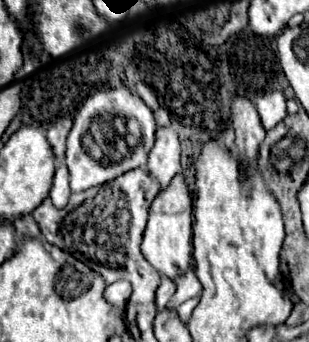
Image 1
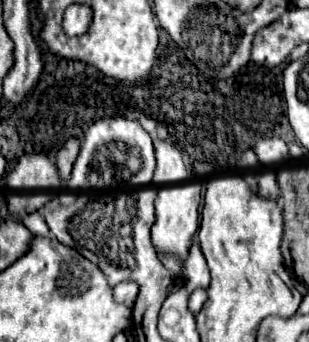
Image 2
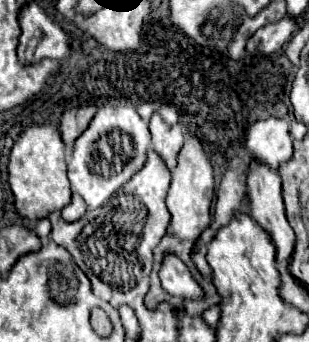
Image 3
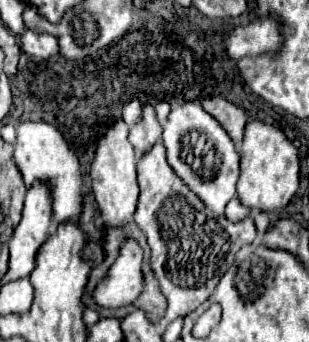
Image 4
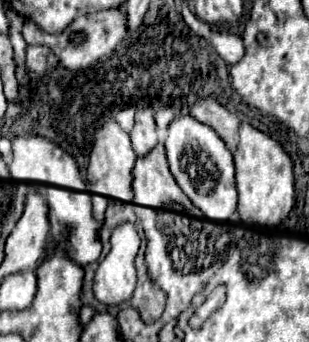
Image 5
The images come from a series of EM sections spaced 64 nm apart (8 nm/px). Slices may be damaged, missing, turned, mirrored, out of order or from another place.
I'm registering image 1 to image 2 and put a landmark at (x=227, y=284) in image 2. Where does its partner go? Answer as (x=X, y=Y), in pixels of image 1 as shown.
(x=223, y=290)

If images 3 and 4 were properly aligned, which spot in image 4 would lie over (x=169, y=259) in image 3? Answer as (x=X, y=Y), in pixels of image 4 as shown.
(x=139, y=259)

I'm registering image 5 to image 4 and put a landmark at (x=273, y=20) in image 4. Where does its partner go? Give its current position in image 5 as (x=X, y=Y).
(x=272, y=26)

